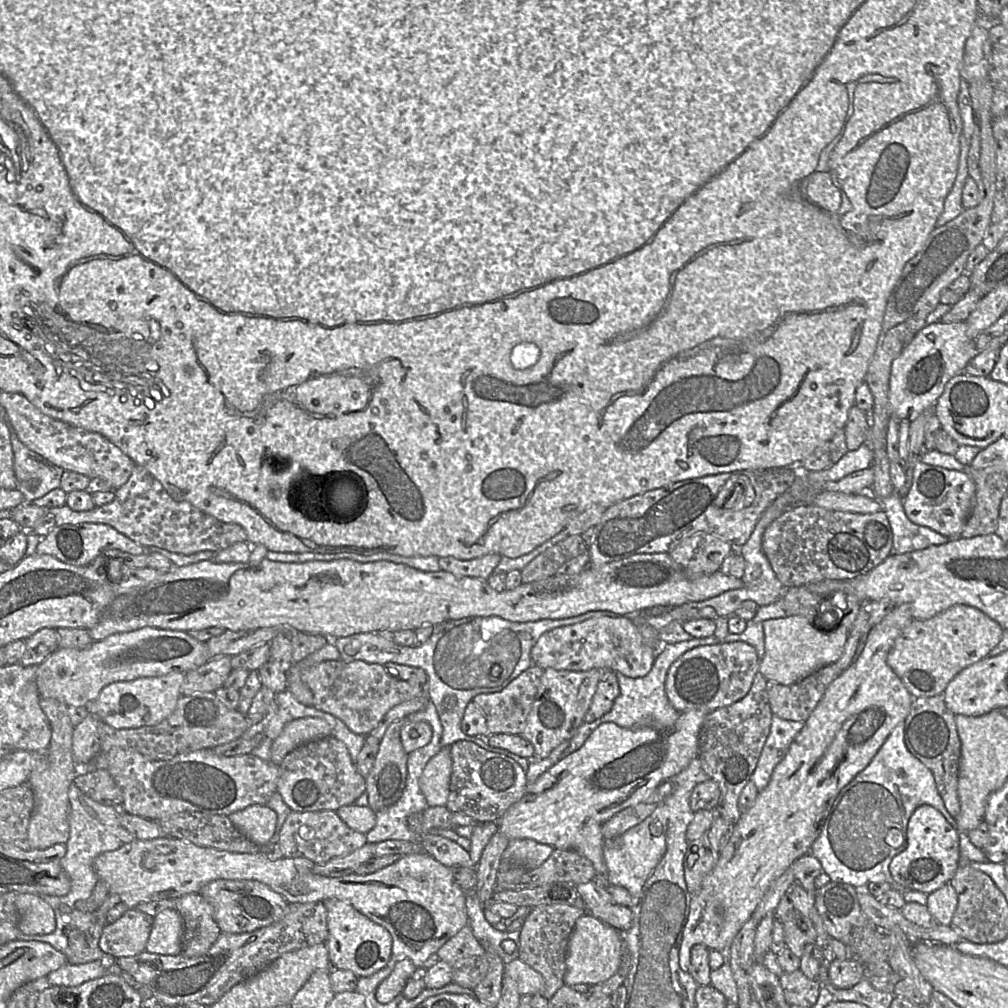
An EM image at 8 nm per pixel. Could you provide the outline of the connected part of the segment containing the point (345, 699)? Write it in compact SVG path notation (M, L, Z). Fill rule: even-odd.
M324 661L305 669L301 677L313 694L312 706L314 708L335 716L343 721L351 731L364 736L369 735L387 712L396 705L426 695L425 685L397 679L390 676L383 665L364 661Z

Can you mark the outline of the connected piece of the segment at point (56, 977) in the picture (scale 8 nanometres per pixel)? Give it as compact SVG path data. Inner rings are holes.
M99 960L62 966L56 971L50 972L46 978L51 986L78 986L84 982L98 979L105 975L121 975L121 969L117 964L104 966Z

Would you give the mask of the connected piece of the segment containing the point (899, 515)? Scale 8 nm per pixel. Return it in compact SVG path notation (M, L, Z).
M893 493L880 502L892 530L893 554L905 554L930 546L946 544L950 541L950 538L928 527L914 524L907 517L903 500L898 495Z

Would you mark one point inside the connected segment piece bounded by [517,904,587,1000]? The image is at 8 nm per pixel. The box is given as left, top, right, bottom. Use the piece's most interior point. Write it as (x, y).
(544, 936)

